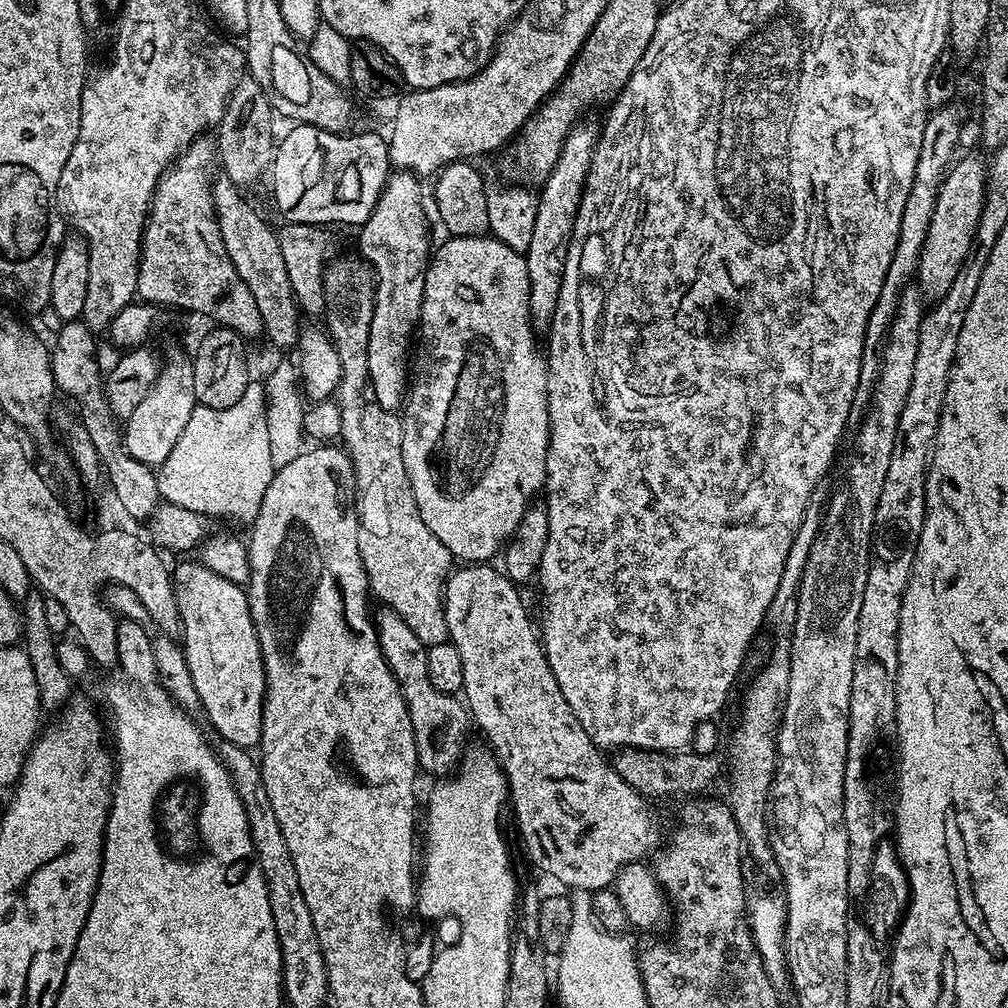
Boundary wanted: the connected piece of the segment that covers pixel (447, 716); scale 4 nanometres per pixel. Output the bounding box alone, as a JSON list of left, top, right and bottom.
[374,606,470,778]

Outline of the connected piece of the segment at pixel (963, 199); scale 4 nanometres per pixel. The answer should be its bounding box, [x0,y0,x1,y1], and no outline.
[918,156,988,302]

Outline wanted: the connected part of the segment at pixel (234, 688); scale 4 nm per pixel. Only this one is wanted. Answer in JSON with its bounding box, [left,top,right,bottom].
[172,560,265,749]

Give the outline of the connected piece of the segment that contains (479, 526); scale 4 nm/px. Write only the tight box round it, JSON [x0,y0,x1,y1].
[402,234,551,562]

